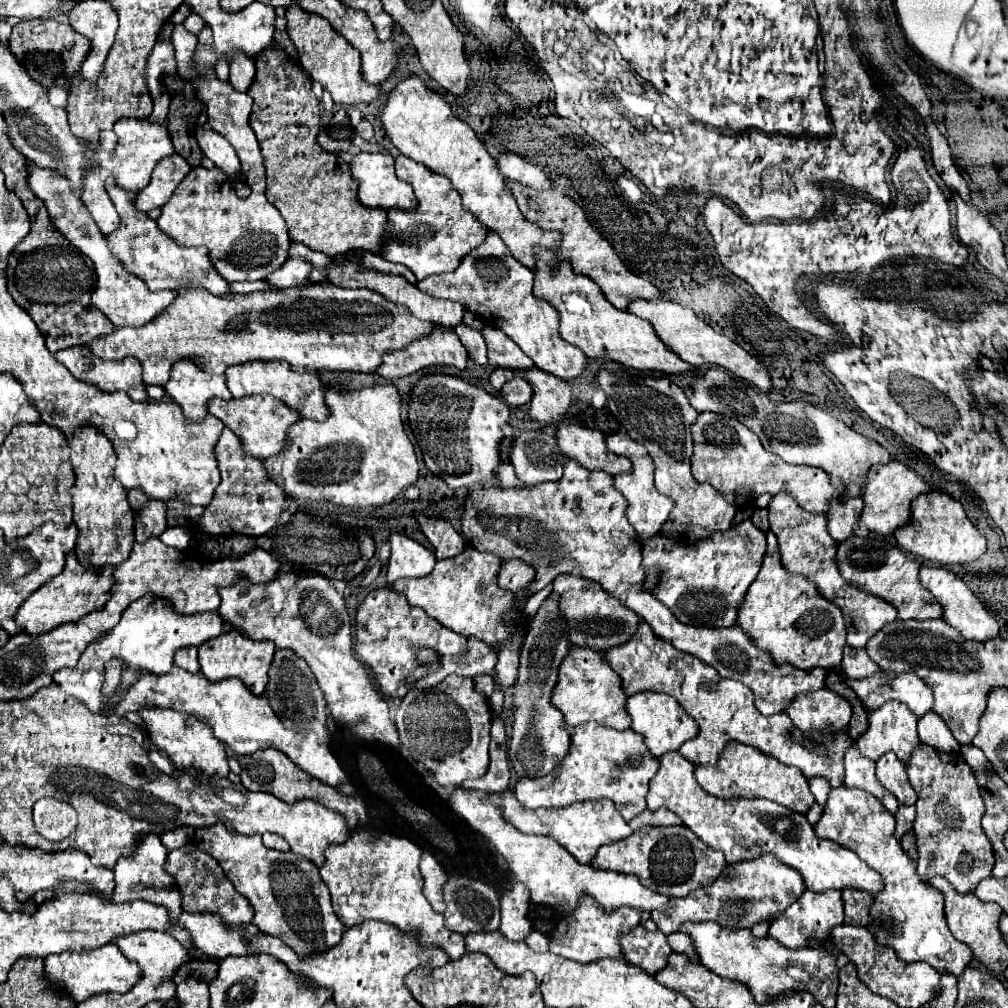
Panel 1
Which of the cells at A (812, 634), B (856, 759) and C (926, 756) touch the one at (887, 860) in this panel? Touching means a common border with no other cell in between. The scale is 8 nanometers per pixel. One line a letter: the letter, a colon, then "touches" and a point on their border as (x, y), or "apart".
A: apart
B: touches (872, 795)
C: touches (919, 876)

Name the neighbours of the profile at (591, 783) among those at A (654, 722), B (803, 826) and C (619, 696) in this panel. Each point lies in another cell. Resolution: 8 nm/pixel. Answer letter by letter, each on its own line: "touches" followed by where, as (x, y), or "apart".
A: touches (645, 742)
B: touches (649, 783)
C: touches (600, 724)

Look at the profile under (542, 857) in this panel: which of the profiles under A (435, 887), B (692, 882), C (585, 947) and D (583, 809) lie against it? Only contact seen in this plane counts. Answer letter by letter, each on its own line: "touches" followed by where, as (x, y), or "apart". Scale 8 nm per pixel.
A: apart
B: touches (632, 875)
C: touches (601, 904)
D: touches (529, 833)

